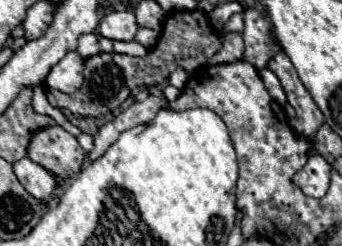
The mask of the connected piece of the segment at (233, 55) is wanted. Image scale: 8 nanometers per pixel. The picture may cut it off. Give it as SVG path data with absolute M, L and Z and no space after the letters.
M225 33L223 37L223 49L208 60L208 65L232 63L243 57L243 37L241 33Z

